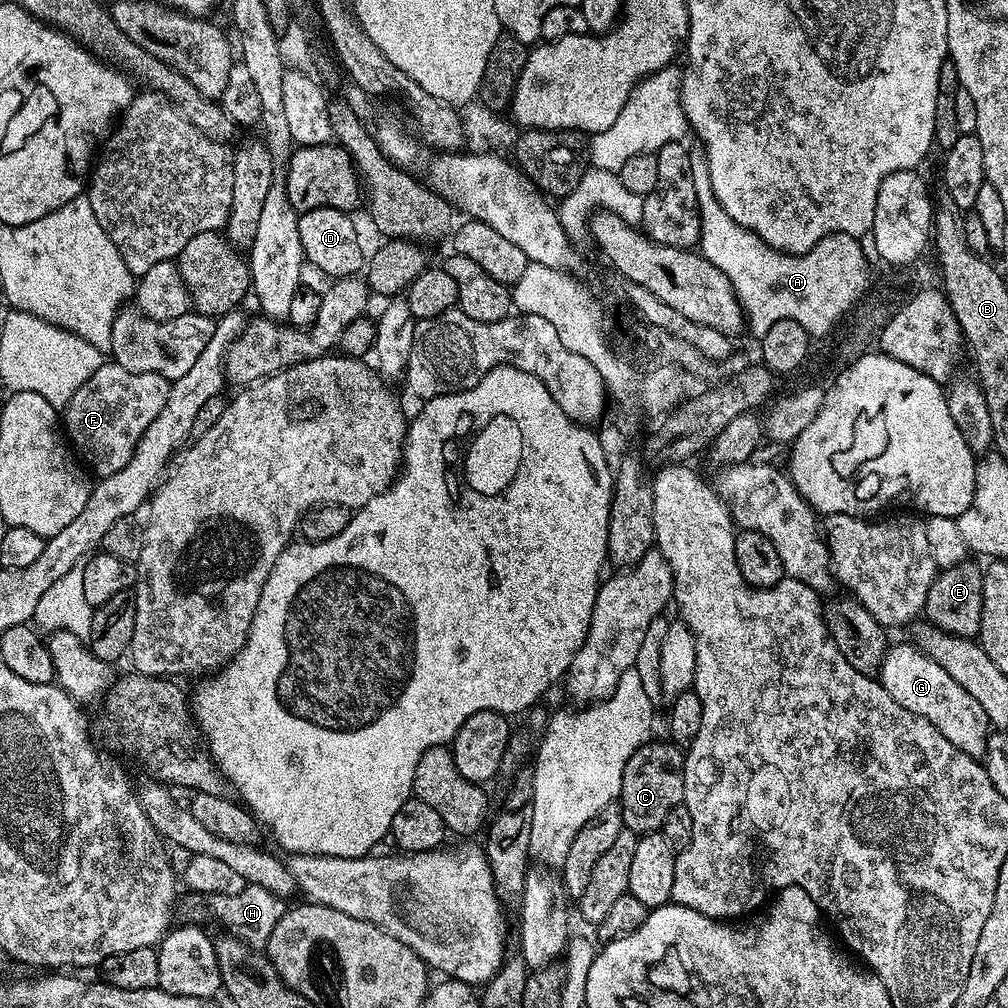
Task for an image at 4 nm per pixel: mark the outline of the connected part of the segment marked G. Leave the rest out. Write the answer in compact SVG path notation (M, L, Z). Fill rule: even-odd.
M893 643L881 659L878 679L898 706L906 706L906 710L929 720L958 750L968 756L983 757L990 735L986 710L915 643Z

